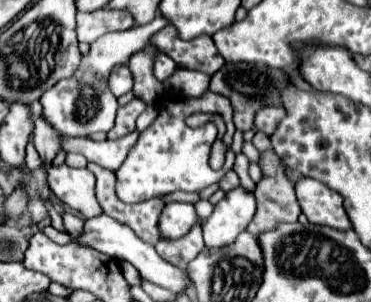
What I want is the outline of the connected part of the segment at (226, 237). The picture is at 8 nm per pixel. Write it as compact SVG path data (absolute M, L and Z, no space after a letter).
M242 187L228 191L226 197L214 207L212 215L204 221L206 249L222 249L232 245L248 227L254 211L256 201L252 193L246 193Z

